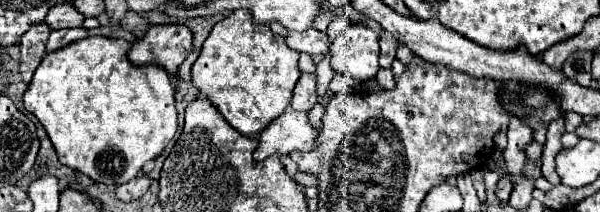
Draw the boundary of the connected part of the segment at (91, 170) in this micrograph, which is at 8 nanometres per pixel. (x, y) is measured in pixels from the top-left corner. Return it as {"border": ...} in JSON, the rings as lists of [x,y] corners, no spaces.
{"border":[[[89,36],[53,50],[37,66],[23,96],[25,108],[35,114],[47,130],[59,160],[65,166],[87,174],[95,182],[113,186],[135,178],[147,160],[153,160],[163,152],[177,130],[171,76],[163,70],[163,66],[157,64],[135,66],[128,58],[130,47],[129,42],[119,38],[113,40],[105,36]]]}

